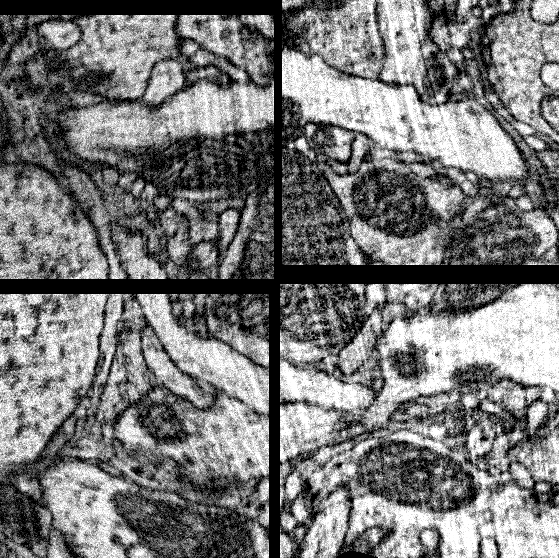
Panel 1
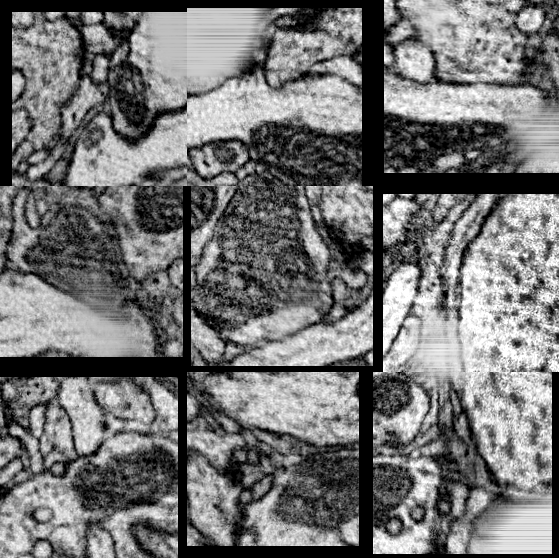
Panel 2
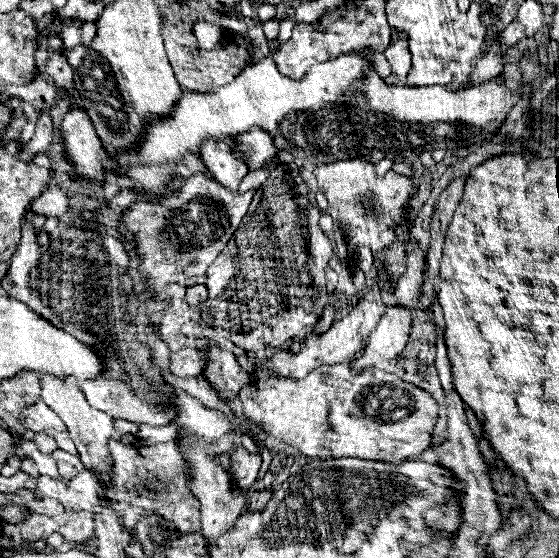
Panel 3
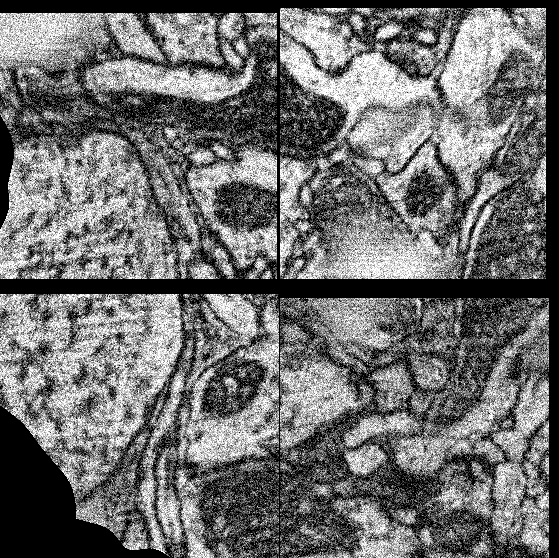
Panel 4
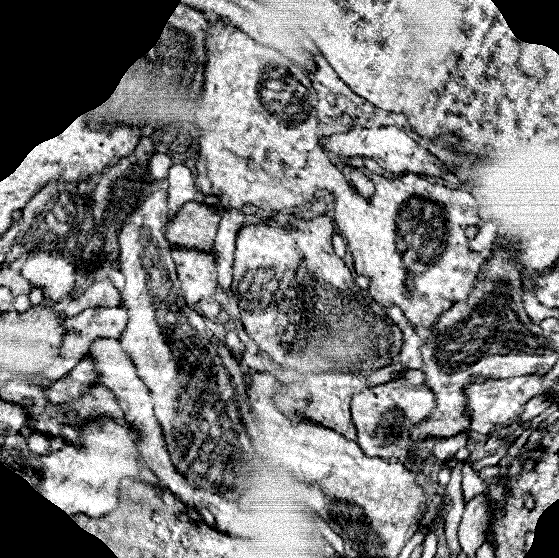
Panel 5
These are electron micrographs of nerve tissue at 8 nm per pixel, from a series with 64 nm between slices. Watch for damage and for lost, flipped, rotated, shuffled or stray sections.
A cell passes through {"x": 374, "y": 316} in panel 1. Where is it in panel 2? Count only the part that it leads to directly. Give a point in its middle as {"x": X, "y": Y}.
{"x": 200, "y": 334}

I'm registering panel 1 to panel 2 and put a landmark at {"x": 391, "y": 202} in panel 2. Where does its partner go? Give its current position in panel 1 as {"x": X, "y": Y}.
{"x": 170, "y": 208}

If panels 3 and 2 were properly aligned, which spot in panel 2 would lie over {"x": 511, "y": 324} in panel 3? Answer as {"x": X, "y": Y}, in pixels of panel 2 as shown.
{"x": 530, "y": 324}

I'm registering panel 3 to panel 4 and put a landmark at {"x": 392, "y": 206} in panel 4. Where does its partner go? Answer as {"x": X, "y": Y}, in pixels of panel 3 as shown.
{"x": 236, "y": 226}

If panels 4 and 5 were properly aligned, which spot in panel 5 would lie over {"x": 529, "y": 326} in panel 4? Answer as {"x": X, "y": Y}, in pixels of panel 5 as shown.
{"x": 167, "y": 405}

